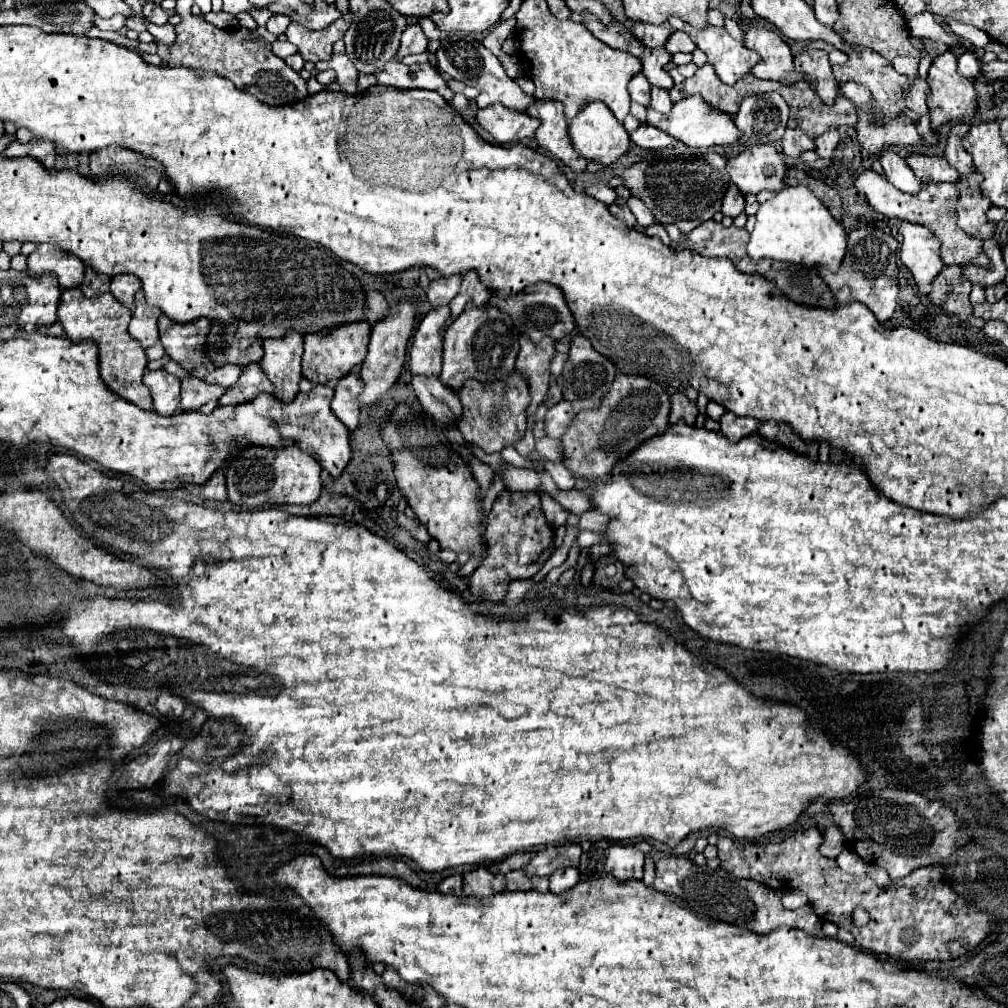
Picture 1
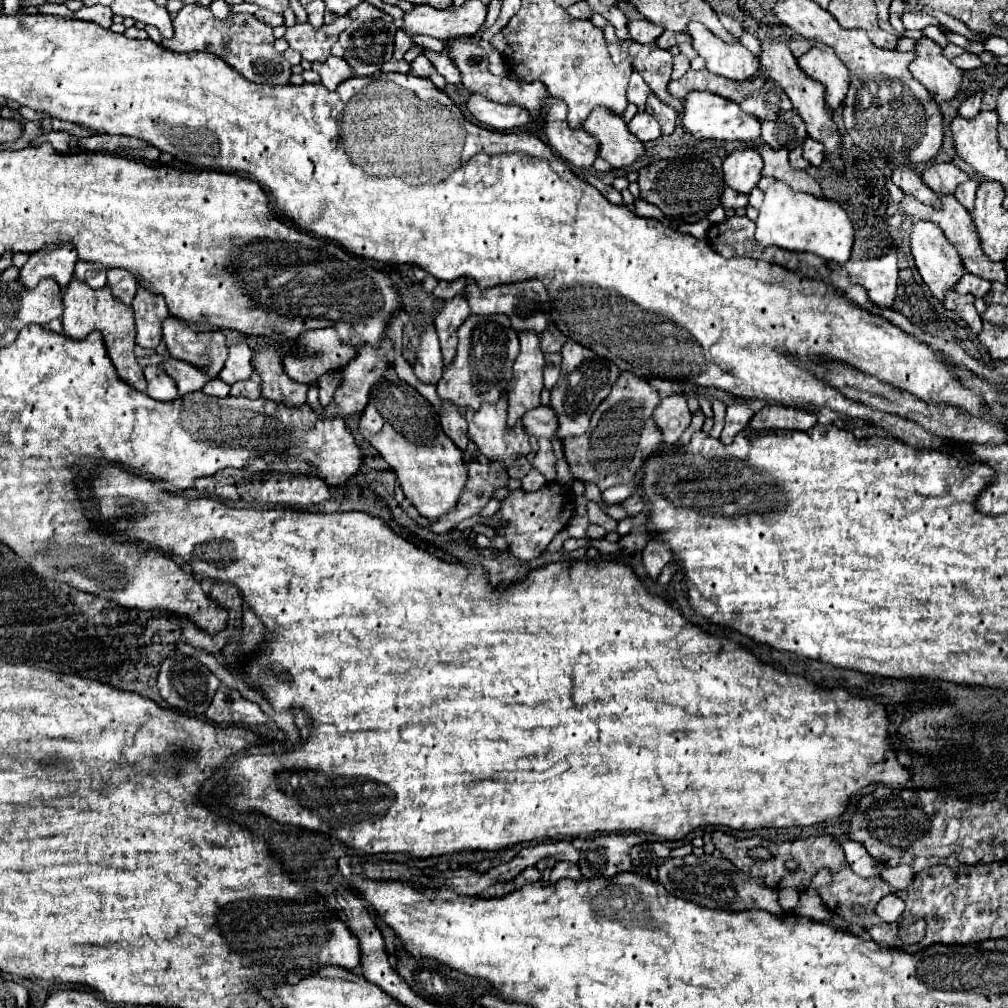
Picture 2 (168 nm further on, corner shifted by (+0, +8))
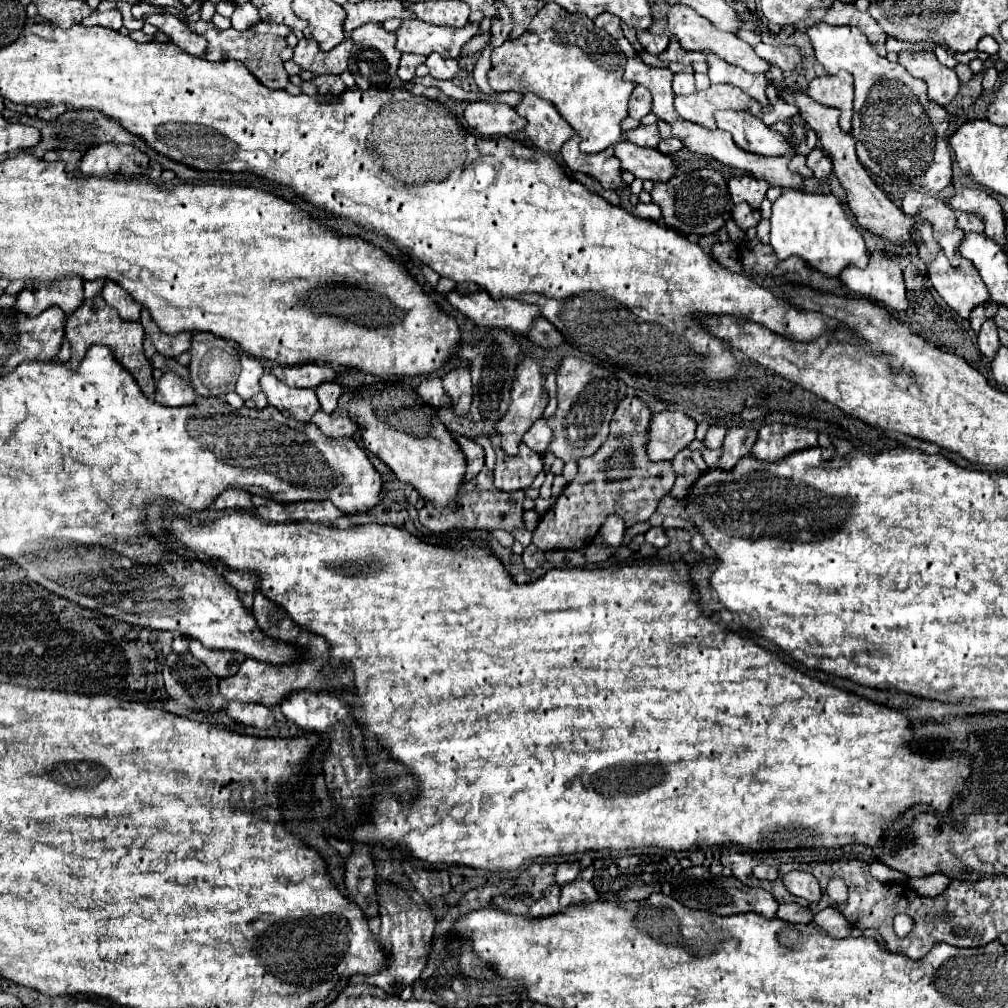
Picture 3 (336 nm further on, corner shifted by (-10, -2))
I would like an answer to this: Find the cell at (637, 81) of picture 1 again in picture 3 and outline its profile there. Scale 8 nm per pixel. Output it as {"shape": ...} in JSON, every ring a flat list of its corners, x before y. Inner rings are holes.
{"shape":[[637,85,633,95,631,95,631,111,629,115,635,119,641,119,645,115,651,113,651,93,647,91,647,87]]}

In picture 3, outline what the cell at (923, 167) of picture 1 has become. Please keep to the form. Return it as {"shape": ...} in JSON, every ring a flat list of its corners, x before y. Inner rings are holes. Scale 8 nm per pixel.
{"shape":[[961,187,955,191,955,195,949,197,949,207,955,211,967,211,983,219,985,223,985,235,989,239,995,239,1003,247,1003,211,995,197,991,197,983,189,969,189]]}

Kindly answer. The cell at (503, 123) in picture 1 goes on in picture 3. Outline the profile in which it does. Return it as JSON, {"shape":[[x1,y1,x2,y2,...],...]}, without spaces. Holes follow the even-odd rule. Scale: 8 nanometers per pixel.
{"shape":[[475,101,465,107,465,121,483,137,505,137,523,131,527,119,515,115,515,109,503,103]]}

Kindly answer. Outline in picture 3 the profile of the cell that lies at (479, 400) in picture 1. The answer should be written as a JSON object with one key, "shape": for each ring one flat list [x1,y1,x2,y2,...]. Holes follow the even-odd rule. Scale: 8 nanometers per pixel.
{"shape":[[521,443,521,449,515,457,503,455,503,461,495,463,495,487,503,491,527,489,541,471,541,455,533,453,527,445]]}

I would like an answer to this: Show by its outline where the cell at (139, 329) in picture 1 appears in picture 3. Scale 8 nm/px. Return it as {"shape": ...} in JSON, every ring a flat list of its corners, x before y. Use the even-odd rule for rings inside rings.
{"shape":[[147,309,141,311,141,325,145,329,145,337,151,339,153,347,165,357,177,357,177,355,185,353,191,345,191,333,175,333,175,335,161,333,157,323,147,313]]}

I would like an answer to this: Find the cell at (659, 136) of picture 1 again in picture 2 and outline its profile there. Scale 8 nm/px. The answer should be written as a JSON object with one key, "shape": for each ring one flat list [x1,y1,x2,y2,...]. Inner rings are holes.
{"shape":[[637,113,629,123,627,123,629,131,639,137,641,141,653,141,657,137,661,137,661,129,659,123,649,115,649,113]]}

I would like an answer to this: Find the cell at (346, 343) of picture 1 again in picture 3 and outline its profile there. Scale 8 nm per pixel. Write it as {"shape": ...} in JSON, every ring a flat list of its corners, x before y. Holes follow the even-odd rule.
{"shape":[[305,363,301,367,273,365,271,371,285,385,289,385,289,387,305,387,305,389,315,389,321,383,327,383,327,381,335,379,335,371,329,371,329,367,319,367,319,371,315,371,315,363]]}

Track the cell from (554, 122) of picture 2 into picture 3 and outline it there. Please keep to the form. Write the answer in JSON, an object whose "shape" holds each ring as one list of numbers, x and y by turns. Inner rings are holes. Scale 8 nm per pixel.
{"shape":[[577,133,565,141,563,149,561,149,563,161,571,171,579,171,585,175,591,175,593,179,597,179,605,189,615,189,615,187,623,187,625,183,621,181,621,169,619,169,619,159,613,155,613,147,609,147,607,151,601,153,583,153,579,151,579,141,577,141]]}

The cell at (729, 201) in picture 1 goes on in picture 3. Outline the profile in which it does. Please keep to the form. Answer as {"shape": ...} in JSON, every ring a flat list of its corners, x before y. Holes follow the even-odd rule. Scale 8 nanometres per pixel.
{"shape":[[737,203,731,211,735,223,741,227,741,229,749,229,749,227,755,227,761,219,761,213,759,209,753,209,749,203]]}

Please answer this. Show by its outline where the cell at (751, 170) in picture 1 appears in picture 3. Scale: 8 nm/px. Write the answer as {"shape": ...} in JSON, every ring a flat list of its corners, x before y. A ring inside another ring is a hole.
{"shape":[[739,175,739,177,729,179,729,193,731,193,733,203,745,201,755,209,765,199,767,189,769,189,769,185,759,181,759,179,755,179,753,175]]}

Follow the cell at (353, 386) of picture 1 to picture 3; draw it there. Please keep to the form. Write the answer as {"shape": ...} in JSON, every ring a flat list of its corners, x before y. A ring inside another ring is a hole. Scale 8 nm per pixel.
{"shape":[[323,383,319,389,315,389,317,397,319,397,319,403,321,403,321,409,325,413,333,413,335,407,337,407,337,401,343,393,343,387,339,383]]}

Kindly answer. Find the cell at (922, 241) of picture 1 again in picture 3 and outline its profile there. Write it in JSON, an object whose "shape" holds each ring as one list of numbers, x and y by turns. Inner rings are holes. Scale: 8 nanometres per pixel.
{"shape":[[939,251,937,257,929,263,927,271,935,291,963,319,969,317,975,305,989,301,987,287,975,265,963,257,959,257,959,267,953,267,949,259]]}

